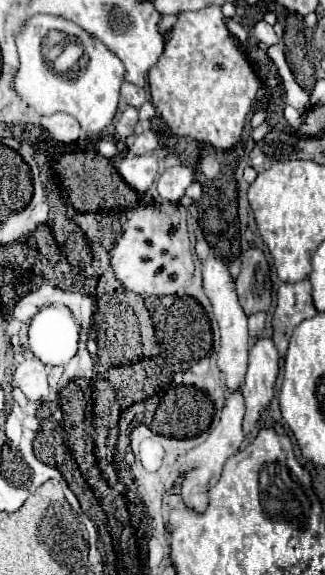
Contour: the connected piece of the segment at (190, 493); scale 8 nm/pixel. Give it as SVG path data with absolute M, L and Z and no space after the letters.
M229 392L225 396L225 406L223 406L223 412L221 412L221 422L217 424L217 428L211 430L209 438L203 444L199 444L197 448L189 450L187 454L183 454L179 458L181 472L185 474L185 482L181 486L183 500L191 508L195 508L197 512L203 512L207 508L207 490L213 484L217 484L225 460L229 456L233 456L241 448L241 444L245 440L245 434L243 434L243 414L245 414L245 404L243 404L241 392Z

